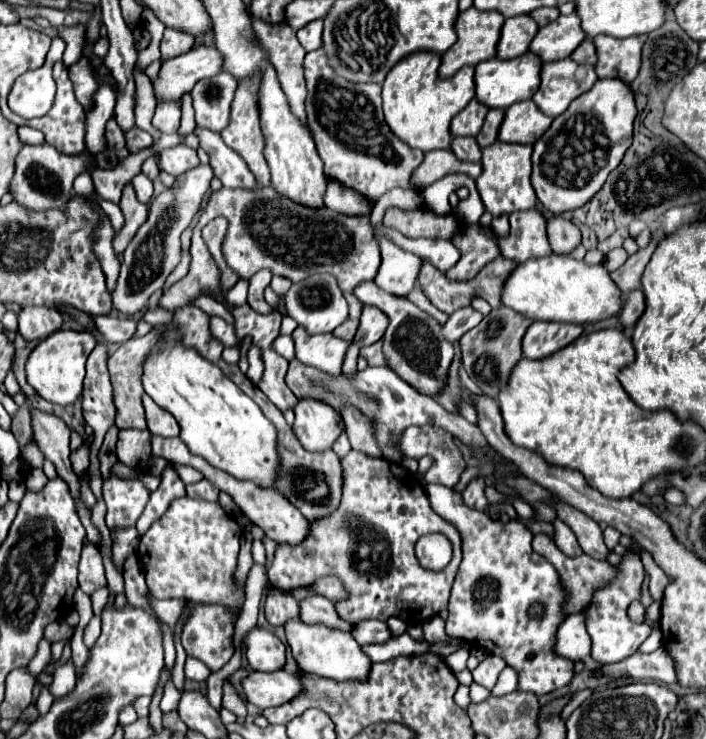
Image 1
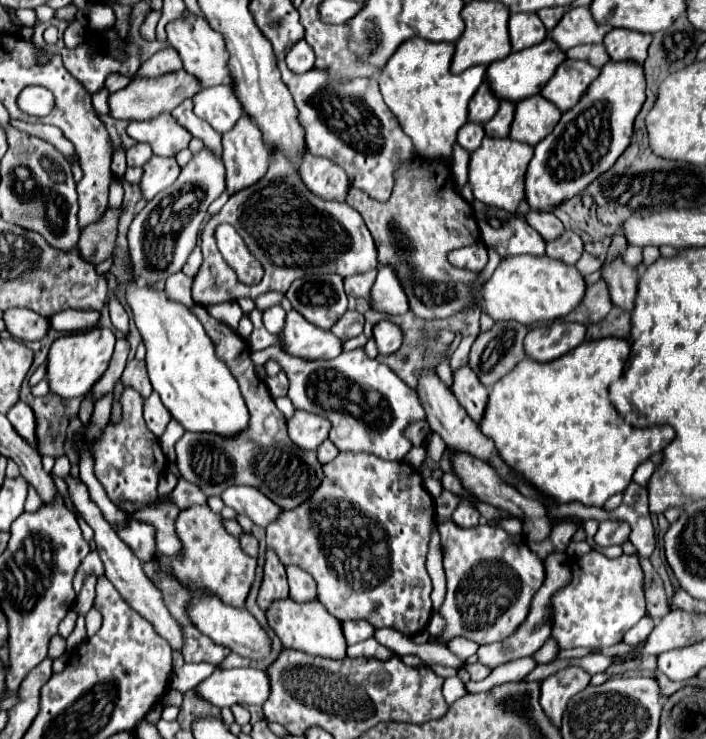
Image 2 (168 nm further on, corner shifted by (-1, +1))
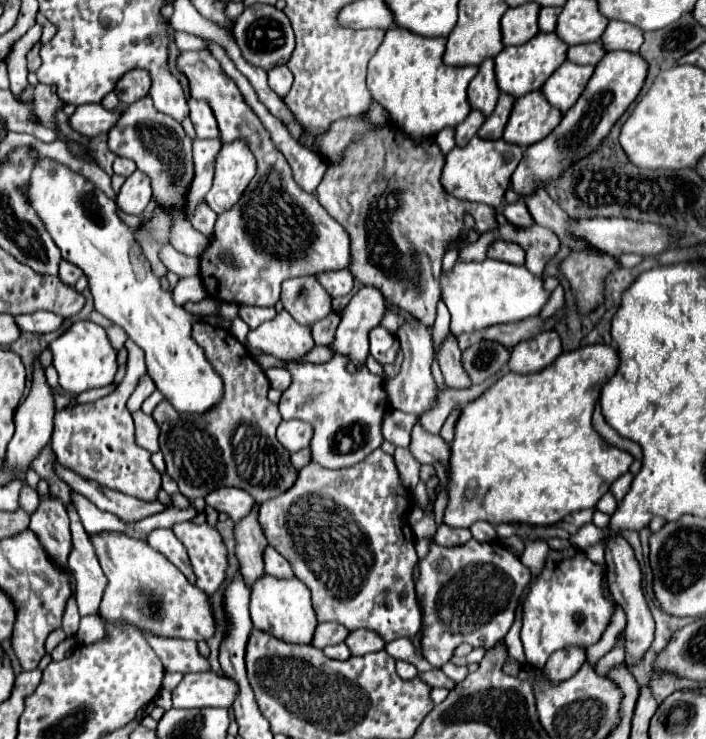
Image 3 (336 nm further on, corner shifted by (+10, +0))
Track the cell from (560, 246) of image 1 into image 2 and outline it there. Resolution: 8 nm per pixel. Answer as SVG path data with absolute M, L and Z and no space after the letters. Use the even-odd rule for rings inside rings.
M529 209L529 211L525 213L525 221L527 221L541 237L545 237L545 241L553 241L553 239L557 239L557 237L565 231L563 223L561 223L551 211L535 211L535 209Z

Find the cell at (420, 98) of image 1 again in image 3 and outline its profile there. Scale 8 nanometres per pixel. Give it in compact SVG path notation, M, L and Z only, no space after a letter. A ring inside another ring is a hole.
M392 26L386 30L386 38L382 46L368 64L366 84L372 98L390 114L392 122L398 126L398 130L404 130L408 138L434 138L444 128L456 128L470 112L466 100L466 88L474 78L474 74L478 72L478 66L462 66L462 68L444 66L442 62L444 44L446 38L424 38L408 30L402 30L398 26Z

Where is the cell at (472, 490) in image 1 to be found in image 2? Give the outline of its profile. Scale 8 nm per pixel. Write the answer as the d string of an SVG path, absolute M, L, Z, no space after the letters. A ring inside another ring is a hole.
M459 503L459 507L453 511L453 523L457 527L475 527L479 523L479 513L469 503Z

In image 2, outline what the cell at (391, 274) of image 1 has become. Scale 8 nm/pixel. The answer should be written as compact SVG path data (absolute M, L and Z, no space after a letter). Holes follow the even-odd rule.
M379 269L369 297L371 297L369 307L373 311L387 315L403 315L409 311L407 297L399 285L399 279L395 277L395 273L391 273L391 269Z

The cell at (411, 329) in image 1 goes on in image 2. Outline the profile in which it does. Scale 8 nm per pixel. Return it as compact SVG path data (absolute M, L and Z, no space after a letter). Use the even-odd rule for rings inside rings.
M375 269L359 275L349 275L343 279L345 281L345 293L353 297L363 297L367 299L367 293L371 291L371 283L375 281Z

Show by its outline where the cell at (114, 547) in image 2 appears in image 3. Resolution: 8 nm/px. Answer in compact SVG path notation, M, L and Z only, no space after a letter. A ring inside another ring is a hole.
M144 634L146 642L152 646L152 650L160 656L164 668L168 672L206 672L208 660L198 654L196 642L178 640L178 638L156 638L156 634Z

